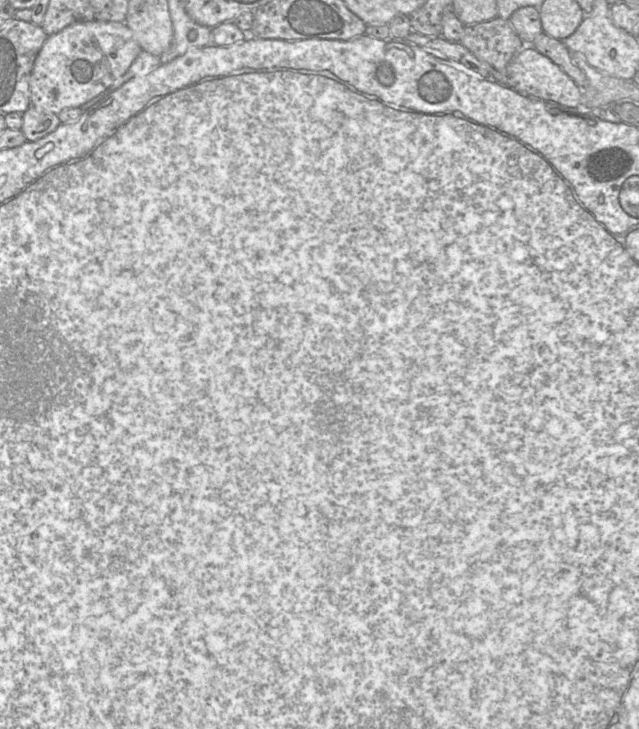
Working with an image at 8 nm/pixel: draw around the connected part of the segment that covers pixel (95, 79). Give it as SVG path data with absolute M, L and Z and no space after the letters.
M124 22L73 23L48 36L38 52L29 78L30 104L56 115L64 109L79 108L122 77L141 51Z

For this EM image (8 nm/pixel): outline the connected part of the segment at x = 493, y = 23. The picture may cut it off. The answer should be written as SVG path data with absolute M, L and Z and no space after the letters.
M499 17L487 22L465 26L459 43L472 52L479 60L488 63L492 67L492 77L484 79L493 79L501 85L507 85L507 65L526 46L509 21Z

